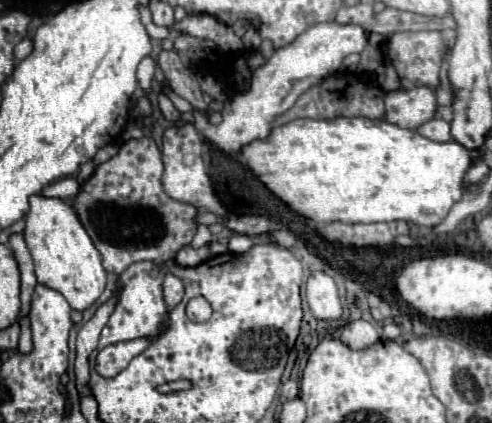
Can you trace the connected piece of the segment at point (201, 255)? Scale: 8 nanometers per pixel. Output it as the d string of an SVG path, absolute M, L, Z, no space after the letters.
M206 243L204 247L198 247L198 249L194 249L194 247L184 247L178 255L176 255L176 263L178 265L184 265L184 267L196 267L196 265L200 265L200 263L204 263L206 259L210 259L212 257L212 253L210 253L210 243Z

